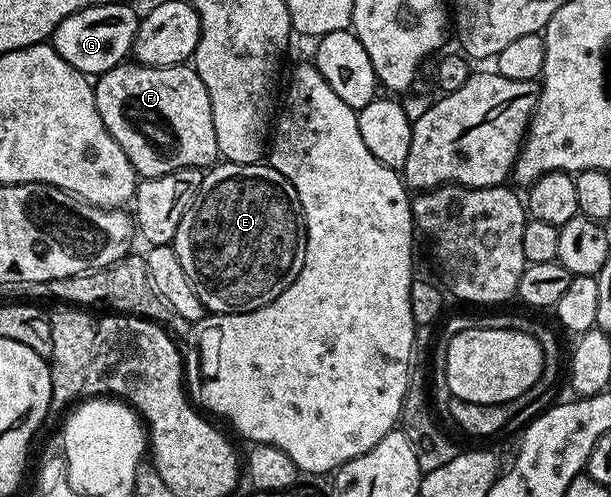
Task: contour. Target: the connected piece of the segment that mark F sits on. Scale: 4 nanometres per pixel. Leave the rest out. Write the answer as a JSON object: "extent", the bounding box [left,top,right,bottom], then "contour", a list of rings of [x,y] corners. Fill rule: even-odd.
{"extent":[94,62,220,177],"contour":[[[125,62],[114,66],[109,72],[102,73],[95,81],[94,87],[98,114],[102,114],[102,122],[106,126],[106,130],[110,130],[114,142],[118,142],[118,146],[122,146],[122,154],[126,154],[126,158],[130,158],[137,177],[161,176],[162,174],[170,174],[179,168],[199,168],[204,170],[217,163],[220,151],[218,150],[218,138],[214,138],[214,114],[210,110],[210,94],[206,94],[206,86],[202,82],[202,78],[198,78],[195,67],[182,63],[174,66],[148,68],[145,64]]]}

